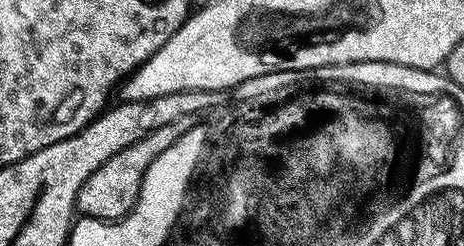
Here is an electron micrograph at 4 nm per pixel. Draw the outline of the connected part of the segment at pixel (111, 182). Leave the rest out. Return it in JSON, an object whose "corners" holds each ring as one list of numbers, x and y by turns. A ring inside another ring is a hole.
{"corners":[[196,118,177,119,177,123,169,123,167,126,161,127,161,131,153,131,153,135,145,135,145,139,141,139,141,143,133,143,133,147,121,151,121,155,113,155,113,159,109,159,109,163,105,163,105,167,101,167,101,171,97,171,97,175,93,175,93,179,89,179,89,183,85,183,85,187,81,187,78,212,84,218,96,221,112,223,122,221,135,210,149,167,153,167,153,163,157,159,161,159,161,155,165,155,165,151,169,151,169,147,173,147,173,143,177,143,177,139,181,139,195,128,197,128]]}

